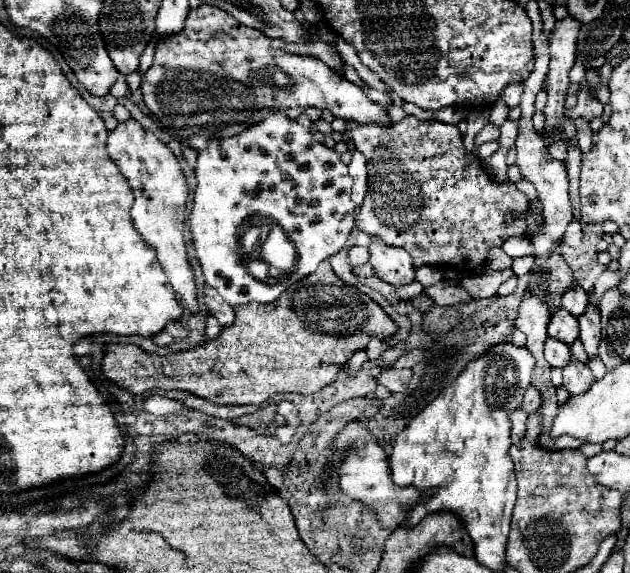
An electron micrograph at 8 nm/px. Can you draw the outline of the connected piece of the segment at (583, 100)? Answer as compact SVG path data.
M580 83L580 91L578 95L578 105L570 111L570 117L586 117L586 119L594 119L598 115L602 115L602 103L588 91L586 83Z

